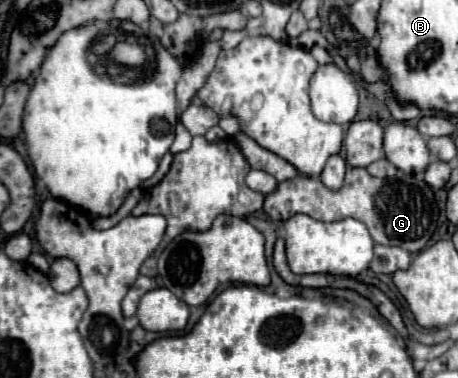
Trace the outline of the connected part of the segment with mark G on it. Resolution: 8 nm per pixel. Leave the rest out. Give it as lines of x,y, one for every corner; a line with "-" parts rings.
349,168
341,190
333,192
323,186
319,178
295,176
279,184
277,192
265,196
265,212
285,222
293,214
307,214
321,222
339,222
345,218
357,218
363,222
377,244
399,246
411,254
417,254
431,240
437,226
437,204
433,190
421,176
399,172
393,178
373,178
365,168

